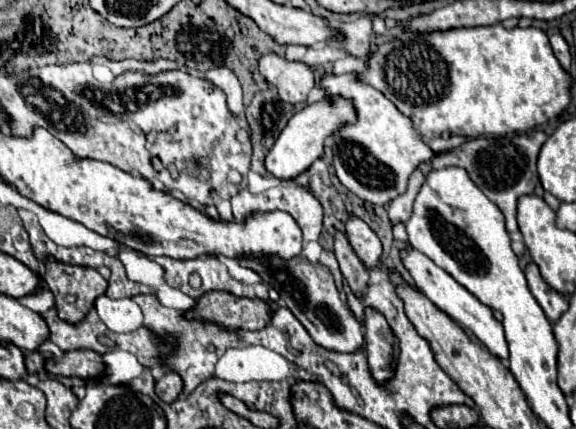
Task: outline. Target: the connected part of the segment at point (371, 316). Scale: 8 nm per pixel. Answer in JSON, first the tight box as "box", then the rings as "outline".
{"box":[363,309,399,385],"outline":[[[365,309],[363,327],[371,375],[379,385],[385,385],[395,375],[395,361],[399,359],[399,339],[395,337],[383,313],[379,313],[377,309]]]}

